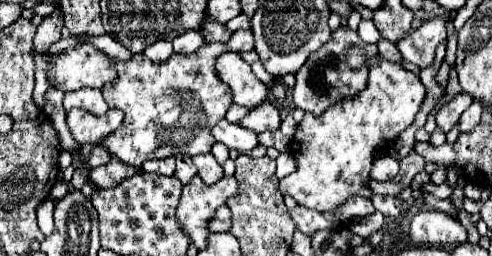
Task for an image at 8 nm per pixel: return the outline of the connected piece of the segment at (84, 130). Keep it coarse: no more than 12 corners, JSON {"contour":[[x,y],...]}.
{"contour":[[122,110],[68,112],[76,142],[98,144],[124,120]]}

